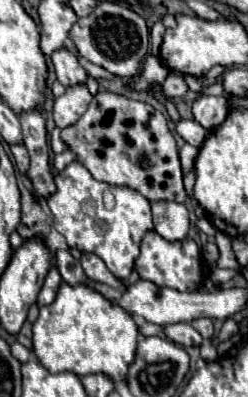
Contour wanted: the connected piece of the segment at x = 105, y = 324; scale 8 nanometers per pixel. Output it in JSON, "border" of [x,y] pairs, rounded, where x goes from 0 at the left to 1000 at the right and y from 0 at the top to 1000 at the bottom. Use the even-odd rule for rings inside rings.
{"border":[[[246,713],[206,768],[165,773],[133,814],[133,889],[206,940],[286,935],[319,950],[423,940],[456,960],[504,960],[512,919],[544,904],[560,829],[536,798],[343,713]]]}

